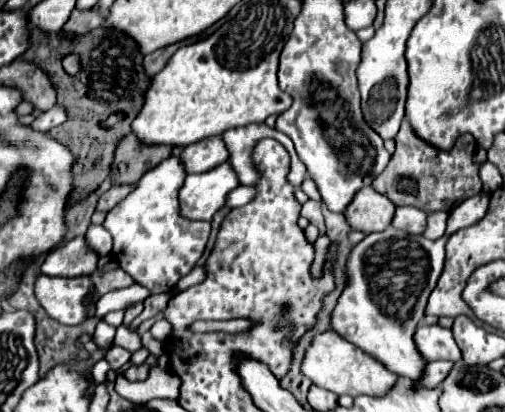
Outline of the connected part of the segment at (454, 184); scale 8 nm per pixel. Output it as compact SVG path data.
M403 118L395 142L395 154L391 156L387 168L371 184L379 194L385 194L395 206L417 206L425 212L451 212L463 200L481 192L479 166L473 164L477 140L471 134L463 134L451 150L437 150L435 146L419 138L411 128L409 120Z

